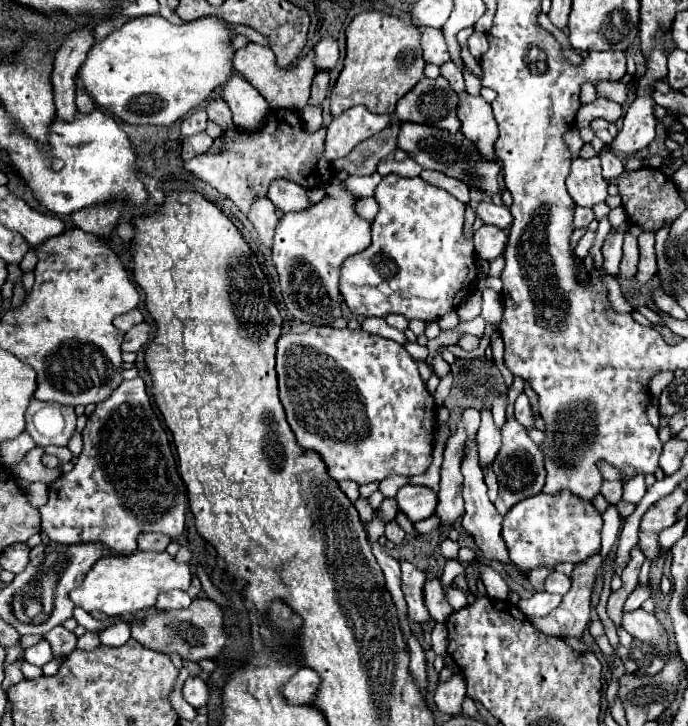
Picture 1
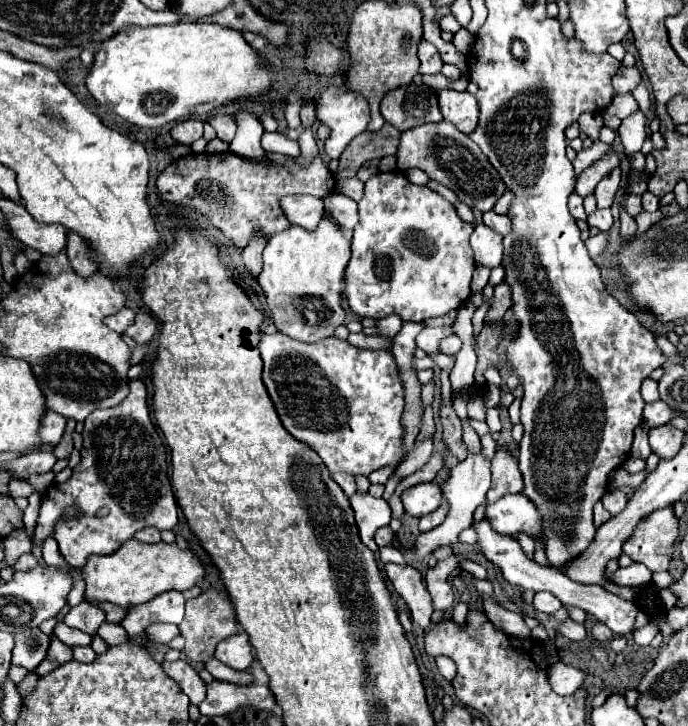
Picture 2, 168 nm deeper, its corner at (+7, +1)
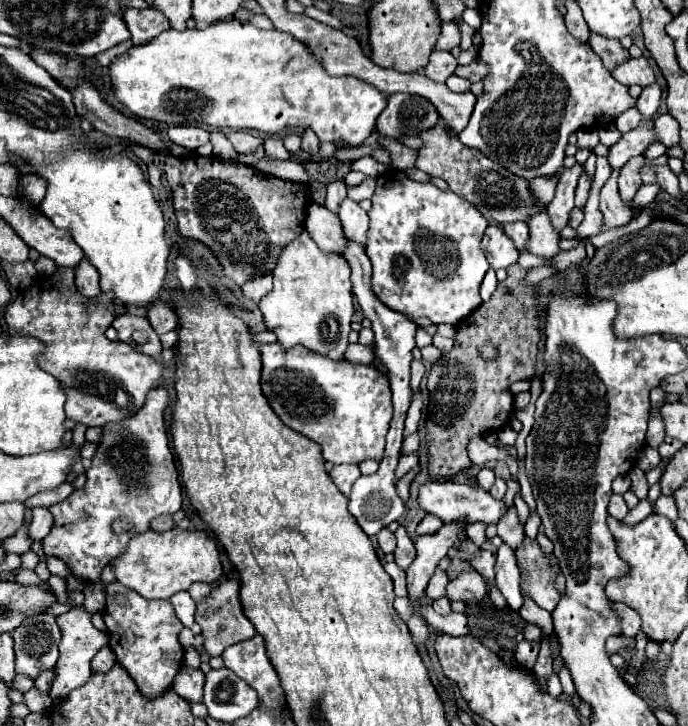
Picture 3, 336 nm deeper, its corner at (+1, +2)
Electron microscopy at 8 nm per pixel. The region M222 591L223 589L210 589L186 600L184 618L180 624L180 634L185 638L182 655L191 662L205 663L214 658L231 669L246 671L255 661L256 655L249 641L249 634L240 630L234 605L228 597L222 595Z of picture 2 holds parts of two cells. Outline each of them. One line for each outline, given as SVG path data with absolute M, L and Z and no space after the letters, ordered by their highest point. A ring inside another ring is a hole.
M210 589L199 596L186 600L184 618L180 624L180 634L185 638L183 657L191 662L210 661L214 658L218 643L240 632L240 626L236 619L234 605L228 597L222 595L218 589Z
M240 630L236 635L218 643L214 659L237 671L249 670L256 659L253 646L249 641L249 634Z

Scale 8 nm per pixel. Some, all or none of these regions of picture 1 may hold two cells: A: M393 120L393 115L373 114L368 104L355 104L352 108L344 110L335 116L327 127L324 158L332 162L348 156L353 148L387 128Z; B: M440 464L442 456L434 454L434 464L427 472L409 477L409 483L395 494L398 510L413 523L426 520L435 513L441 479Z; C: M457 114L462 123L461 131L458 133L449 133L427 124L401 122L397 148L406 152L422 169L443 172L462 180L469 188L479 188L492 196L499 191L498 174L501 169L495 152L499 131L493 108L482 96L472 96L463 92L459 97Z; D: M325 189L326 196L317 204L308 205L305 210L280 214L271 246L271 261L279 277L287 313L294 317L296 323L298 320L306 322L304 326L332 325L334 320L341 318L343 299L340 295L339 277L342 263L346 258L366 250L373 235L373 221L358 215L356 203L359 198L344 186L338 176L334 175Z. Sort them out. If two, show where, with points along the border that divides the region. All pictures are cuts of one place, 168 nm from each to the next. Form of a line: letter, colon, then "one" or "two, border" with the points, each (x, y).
A: one
B: two, border (409, 484), (427, 486), (436, 493)
C: two, border (461, 130), (462, 134), (484, 159), (496, 161)
D: one

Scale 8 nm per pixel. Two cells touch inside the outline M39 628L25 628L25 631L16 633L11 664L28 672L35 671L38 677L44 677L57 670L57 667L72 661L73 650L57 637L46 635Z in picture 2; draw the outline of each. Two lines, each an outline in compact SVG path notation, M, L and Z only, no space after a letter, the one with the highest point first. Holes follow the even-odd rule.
M25 628L25 631L16 633L12 649L12 665L31 672L45 659L51 644L51 636L39 628Z
M51 636L51 644L47 656L45 656L45 659L34 671L38 677L44 677L48 675L48 673L51 673L51 671L57 670L57 667L61 667L64 663L68 663L68 661L72 660L72 648L66 647L57 637Z

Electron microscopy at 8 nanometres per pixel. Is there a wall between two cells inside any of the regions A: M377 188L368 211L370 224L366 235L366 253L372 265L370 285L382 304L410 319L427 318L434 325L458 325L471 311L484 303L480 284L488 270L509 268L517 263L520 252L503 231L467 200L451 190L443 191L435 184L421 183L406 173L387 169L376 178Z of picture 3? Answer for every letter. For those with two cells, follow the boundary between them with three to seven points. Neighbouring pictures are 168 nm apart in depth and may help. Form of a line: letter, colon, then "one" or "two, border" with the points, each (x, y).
A: two, border (489, 220), (479, 245), (490, 268)

